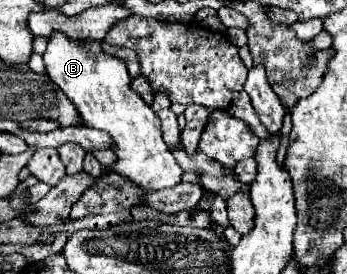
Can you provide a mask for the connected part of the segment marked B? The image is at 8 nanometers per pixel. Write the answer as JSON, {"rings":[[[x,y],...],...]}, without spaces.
{"rings":[[[56,33],[48,41],[44,65],[52,83],[56,83],[76,107],[80,125],[100,129],[110,135],[116,163],[106,169],[108,173],[118,173],[130,179],[142,187],[144,193],[180,183],[184,171],[176,163],[168,145],[162,141],[160,119],[152,107],[130,89],[130,75],[122,59],[106,55],[102,45],[96,41],[72,41],[64,33]]]}

